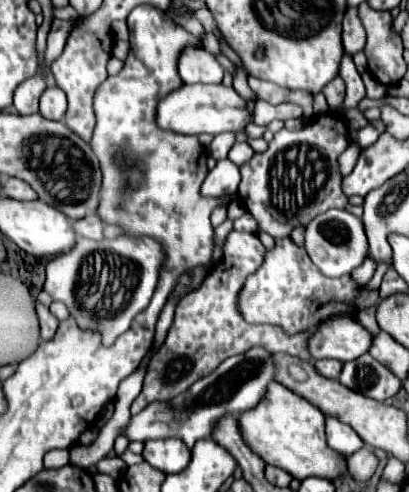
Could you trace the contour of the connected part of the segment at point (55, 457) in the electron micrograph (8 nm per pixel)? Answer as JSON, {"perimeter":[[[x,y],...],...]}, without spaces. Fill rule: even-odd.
{"perimeter":[[[56,449],[56,451],[48,451],[44,455],[44,467],[52,469],[52,467],[64,467],[68,463],[68,449]]]}

